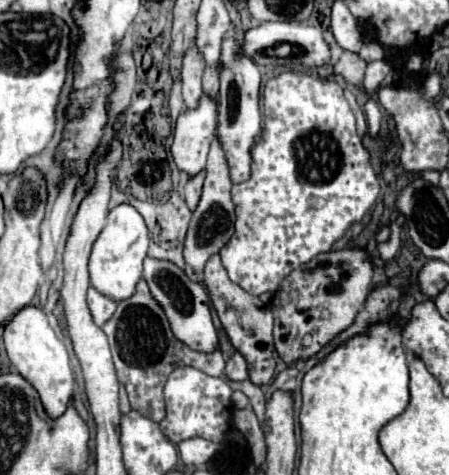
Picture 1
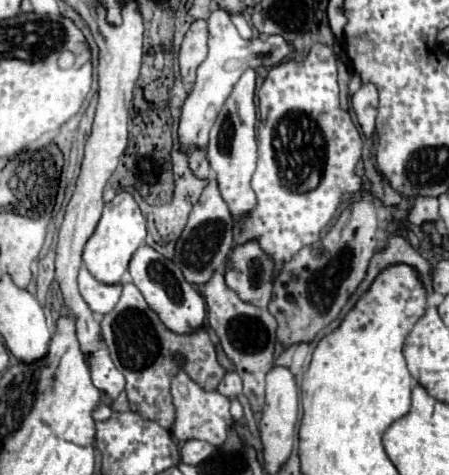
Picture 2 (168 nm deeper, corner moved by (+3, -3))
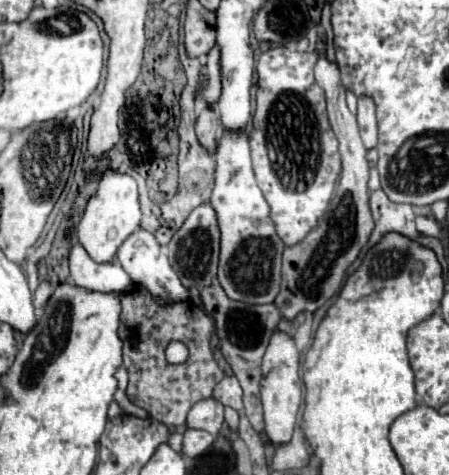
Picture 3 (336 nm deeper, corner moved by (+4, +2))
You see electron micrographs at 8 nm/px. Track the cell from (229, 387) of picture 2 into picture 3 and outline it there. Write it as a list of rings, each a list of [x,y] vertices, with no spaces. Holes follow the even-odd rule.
[[[224,376],[214,388],[214,398],[220,400],[224,406],[242,410],[242,388],[240,388],[236,376]]]

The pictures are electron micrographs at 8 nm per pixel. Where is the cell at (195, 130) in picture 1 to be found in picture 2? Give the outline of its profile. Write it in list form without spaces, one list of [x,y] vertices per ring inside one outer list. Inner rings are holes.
[[[213,7],[207,23],[209,23],[209,55],[199,65],[195,85],[193,85],[191,93],[187,95],[187,99],[183,103],[183,109],[181,109],[179,141],[181,141],[183,151],[187,151],[191,145],[195,145],[195,147],[205,147],[207,145],[209,129],[213,127],[223,103],[227,101],[233,85],[237,83],[237,79],[241,77],[241,73],[245,69],[249,69],[249,67],[257,69],[261,65],[265,65],[265,67],[279,65],[291,53],[291,45],[285,39],[279,39],[279,35],[273,35],[267,41],[261,41],[261,39],[245,41],[245,39],[241,39],[235,25],[231,23],[229,13],[223,11],[221,7]]]

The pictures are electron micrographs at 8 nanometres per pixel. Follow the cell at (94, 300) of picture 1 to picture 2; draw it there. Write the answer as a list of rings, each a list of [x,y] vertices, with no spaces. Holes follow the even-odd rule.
[[[81,267],[81,271],[79,271],[79,291],[81,291],[85,303],[95,313],[101,313],[101,315],[109,313],[115,307],[115,303],[119,301],[121,289],[123,289],[121,283],[107,285],[107,283],[97,281],[85,267]]]

